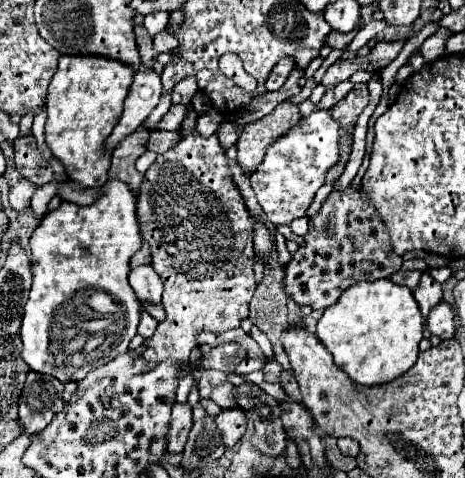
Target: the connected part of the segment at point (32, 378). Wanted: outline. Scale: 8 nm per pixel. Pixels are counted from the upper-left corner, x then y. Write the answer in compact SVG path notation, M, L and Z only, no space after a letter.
M29 371L23 393L19 397L19 421L25 433L39 433L51 423L51 419L65 407L61 393L61 381Z

